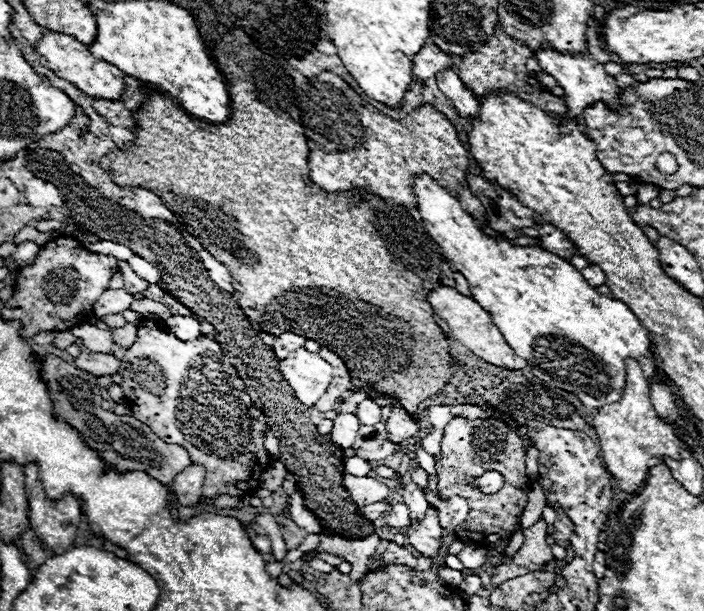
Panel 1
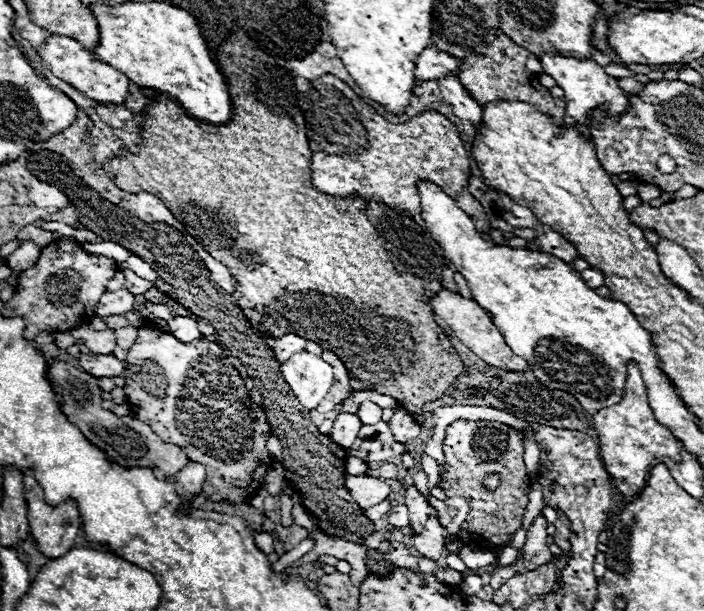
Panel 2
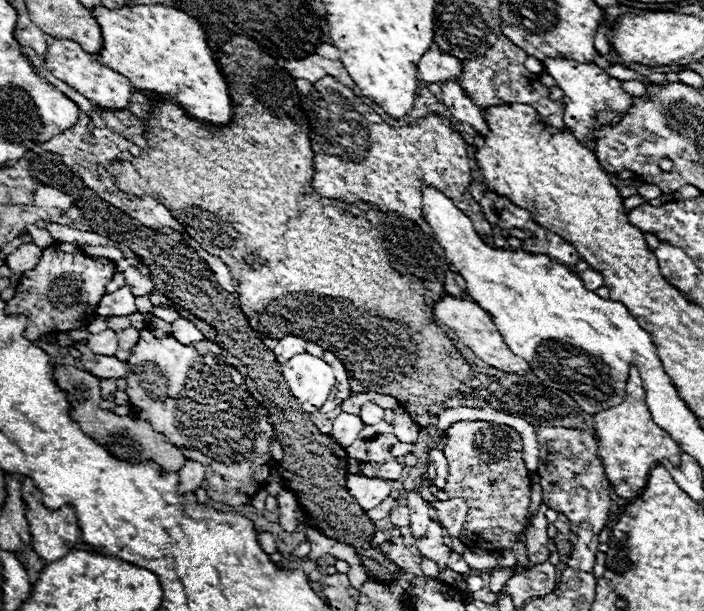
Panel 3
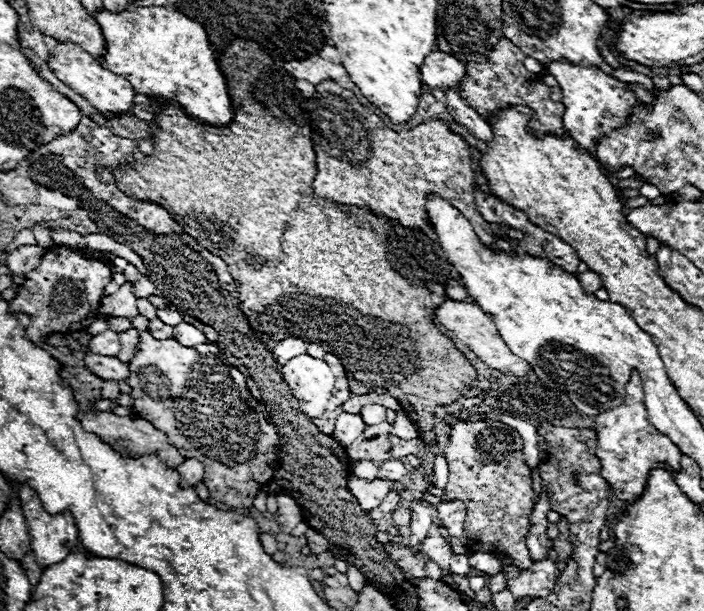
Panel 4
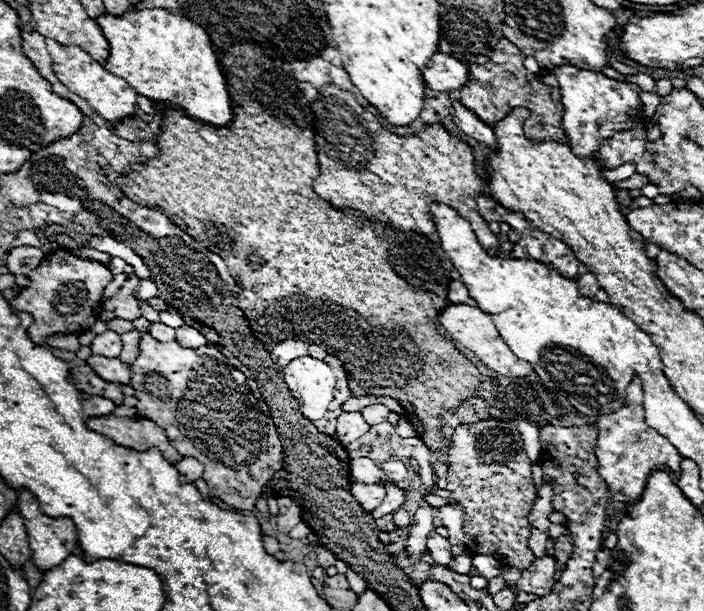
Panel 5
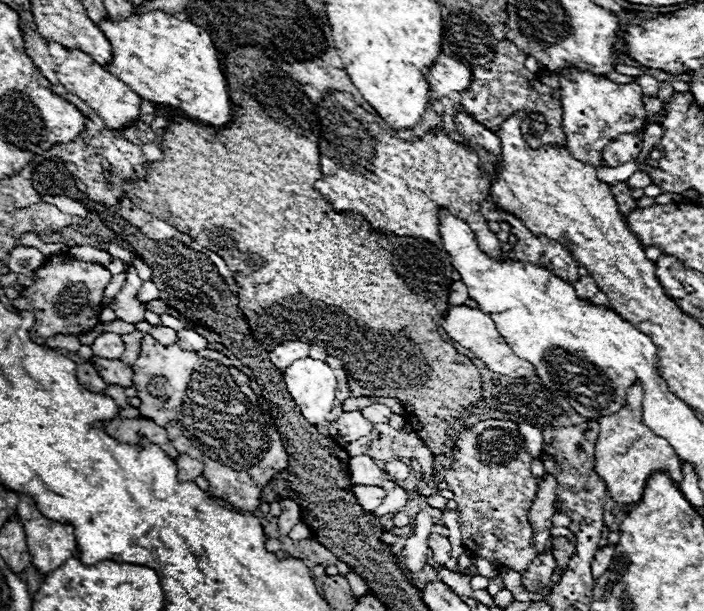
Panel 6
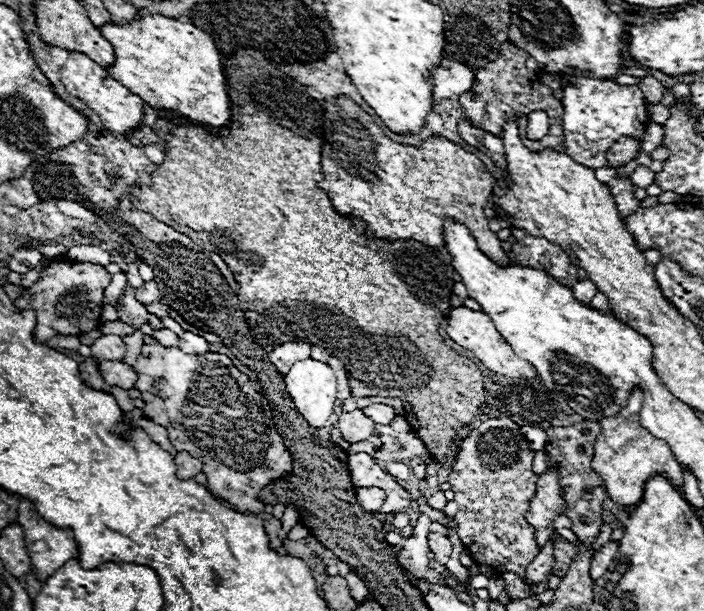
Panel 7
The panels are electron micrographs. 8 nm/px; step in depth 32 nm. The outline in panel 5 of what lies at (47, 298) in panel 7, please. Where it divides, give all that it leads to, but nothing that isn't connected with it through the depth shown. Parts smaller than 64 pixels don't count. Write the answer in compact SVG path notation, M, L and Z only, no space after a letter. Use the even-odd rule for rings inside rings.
M58 248L44 256L42 264L28 274L28 284L20 288L18 296L10 300L10 306L18 312L32 314L34 322L28 328L28 336L36 344L52 334L76 334L86 332L100 316L100 302L106 284L112 280L108 266L92 260L82 260L68 248Z

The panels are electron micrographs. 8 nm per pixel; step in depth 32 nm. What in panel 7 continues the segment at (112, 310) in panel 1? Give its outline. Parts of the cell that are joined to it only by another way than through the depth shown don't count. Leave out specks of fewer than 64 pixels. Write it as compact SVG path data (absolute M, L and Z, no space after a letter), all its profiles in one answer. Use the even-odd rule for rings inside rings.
M128 278L128 286L126 286L122 298L118 300L118 304L114 306L116 312L118 312L118 320L122 320L122 322L126 322L134 328L148 322L146 308L134 298L136 288L140 288L140 286L142 286L142 278Z

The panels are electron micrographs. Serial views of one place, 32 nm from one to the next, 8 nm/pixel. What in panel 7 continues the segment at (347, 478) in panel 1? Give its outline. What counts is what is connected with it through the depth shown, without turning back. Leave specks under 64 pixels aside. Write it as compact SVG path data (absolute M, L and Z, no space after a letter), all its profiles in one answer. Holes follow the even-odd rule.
M356 486L354 492L356 492L356 498L358 498L358 504L364 506L364 510L370 510L370 512L376 512L386 500L386 492L382 488L376 488L376 486L370 486L370 488Z

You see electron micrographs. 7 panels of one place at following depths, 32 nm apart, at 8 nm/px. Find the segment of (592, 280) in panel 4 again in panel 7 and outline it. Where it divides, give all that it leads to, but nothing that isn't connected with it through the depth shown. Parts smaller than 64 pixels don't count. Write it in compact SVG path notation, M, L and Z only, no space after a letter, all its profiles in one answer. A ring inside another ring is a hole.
M582 278L580 282L574 284L574 298L578 298L580 302L590 302L596 292L598 292L598 288L594 286L594 282L590 278Z

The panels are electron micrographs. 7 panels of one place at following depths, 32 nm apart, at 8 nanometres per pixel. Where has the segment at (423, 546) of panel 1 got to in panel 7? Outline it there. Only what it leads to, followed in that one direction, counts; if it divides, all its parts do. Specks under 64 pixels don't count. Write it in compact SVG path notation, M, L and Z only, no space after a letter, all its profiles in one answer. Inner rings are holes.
M430 534L428 546L434 552L434 560L438 564L446 566L446 562L450 560L450 554L452 554L452 544L450 544L448 536L444 536L444 534Z

